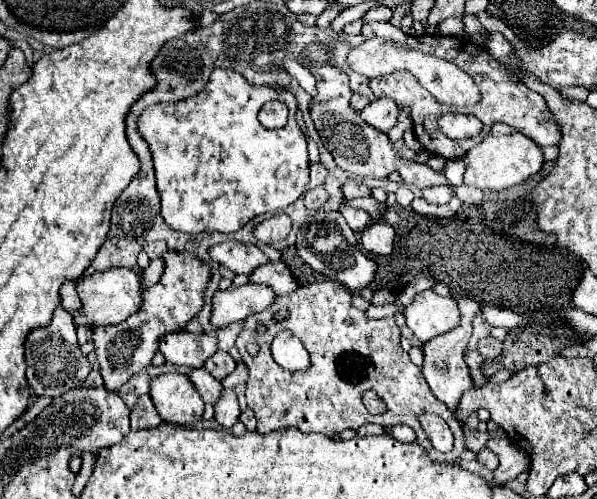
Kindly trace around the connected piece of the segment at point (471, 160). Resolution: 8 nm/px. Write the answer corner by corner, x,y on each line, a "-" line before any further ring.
494,122
486,138
464,154
464,164
466,164
464,172
466,184
472,184
480,190
506,190
538,174
544,164
544,154
532,138
524,136
522,132
518,132
508,124

